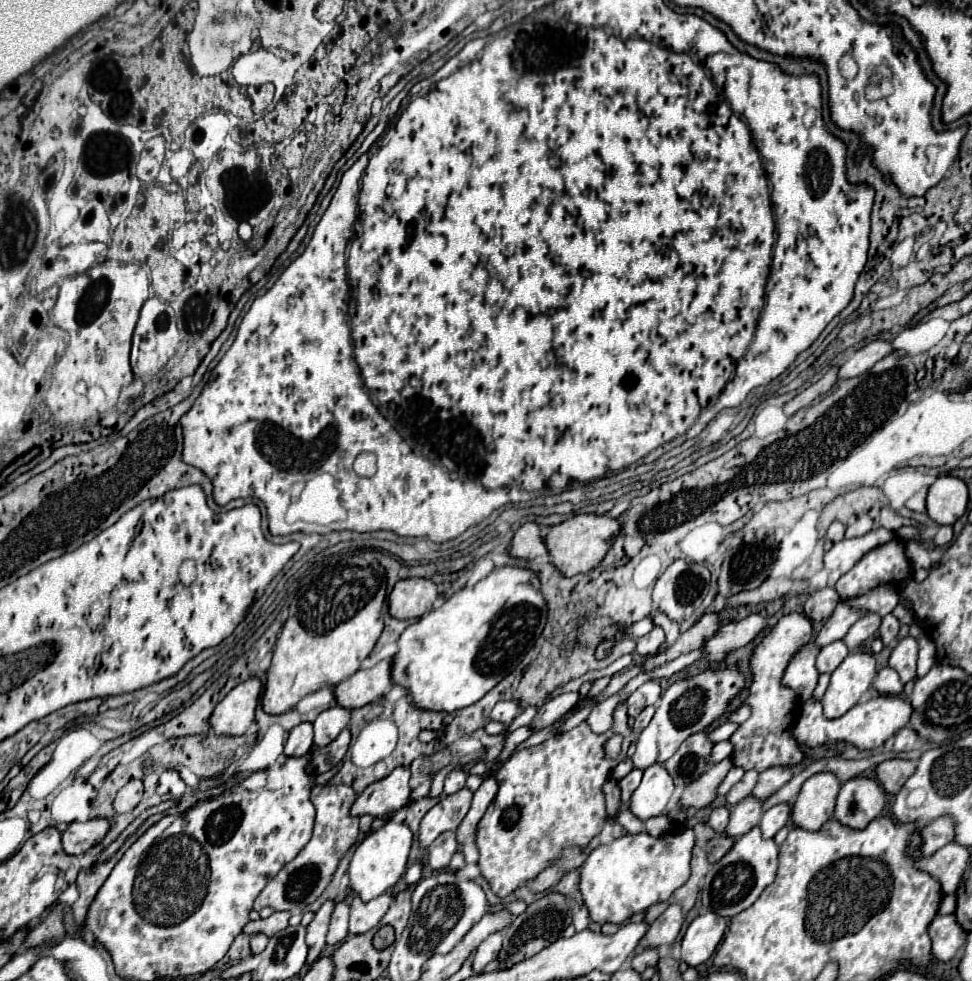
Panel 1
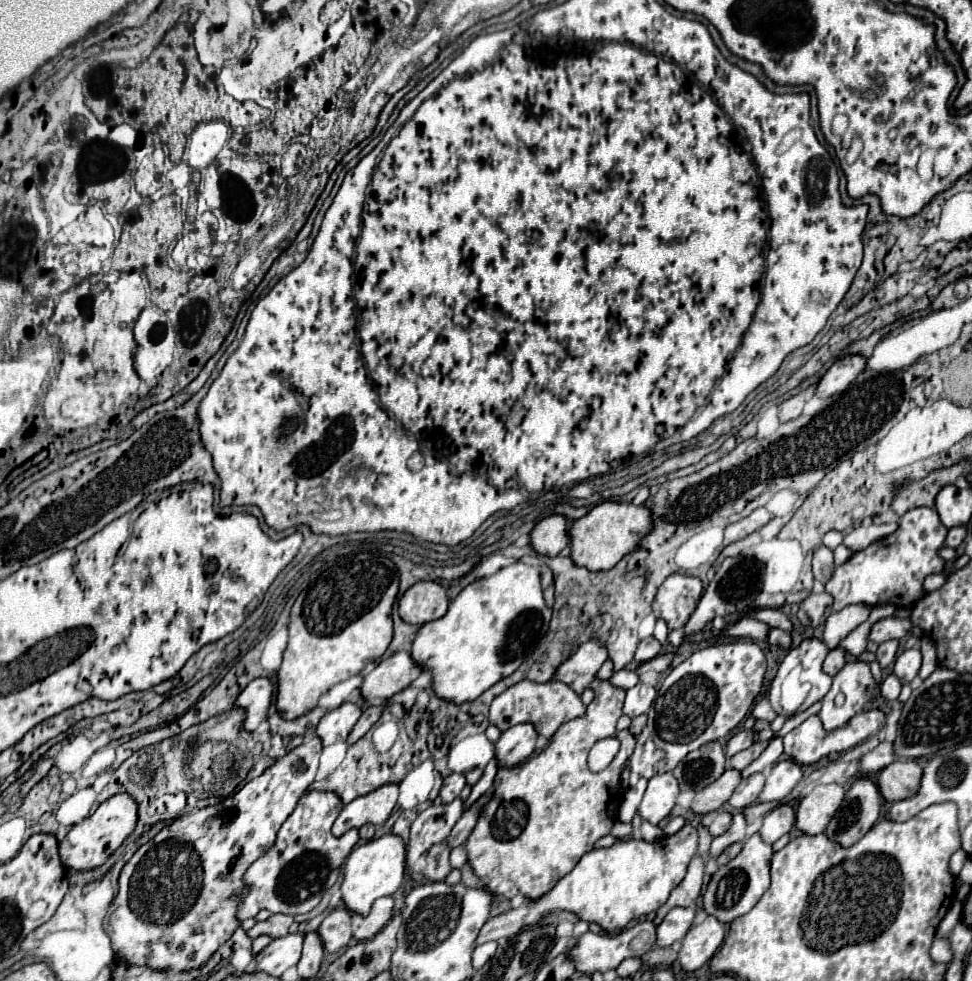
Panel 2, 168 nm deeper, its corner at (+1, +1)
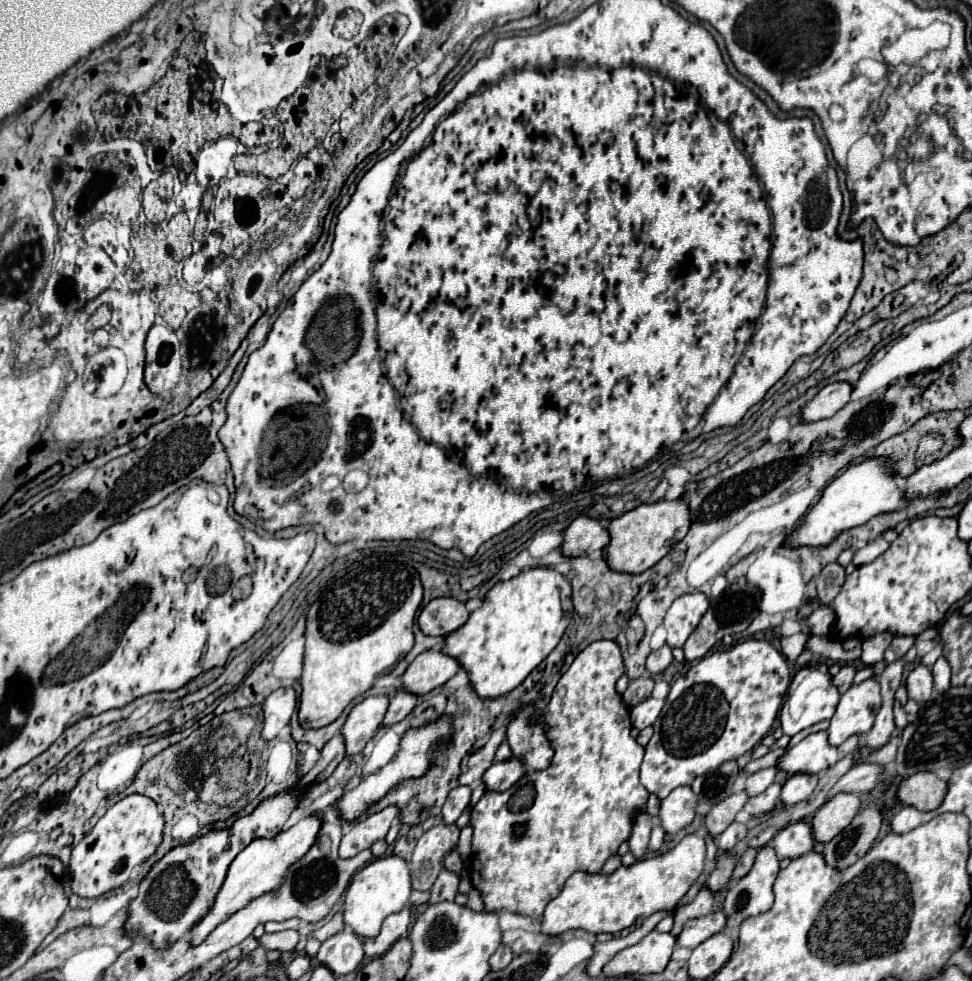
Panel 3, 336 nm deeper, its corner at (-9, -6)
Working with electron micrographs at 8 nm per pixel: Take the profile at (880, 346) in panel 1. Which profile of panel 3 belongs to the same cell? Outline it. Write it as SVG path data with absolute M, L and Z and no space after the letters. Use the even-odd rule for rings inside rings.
M831 382L827 384L805 408L803 420L815 422L823 418L831 418L837 410L841 410L851 400L853 386L849 382Z

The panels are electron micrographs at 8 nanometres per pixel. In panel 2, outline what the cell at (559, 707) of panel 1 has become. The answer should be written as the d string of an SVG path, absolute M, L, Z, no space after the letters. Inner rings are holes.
M529 723L515 725L513 729L503 731L501 739L495 743L497 767L513 769L513 765L525 761L535 751L535 741L537 741L537 733Z

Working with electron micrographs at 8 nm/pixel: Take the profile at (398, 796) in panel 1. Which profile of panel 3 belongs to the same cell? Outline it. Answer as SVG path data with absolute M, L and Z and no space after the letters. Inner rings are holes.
M387 806L377 814L367 816L365 820L357 822L351 832L347 832L341 840L339 846L339 856L343 858L351 858L357 852L369 848L375 840L385 838L385 834L389 832L389 826L393 822L393 818L399 816L399 808L397 806Z

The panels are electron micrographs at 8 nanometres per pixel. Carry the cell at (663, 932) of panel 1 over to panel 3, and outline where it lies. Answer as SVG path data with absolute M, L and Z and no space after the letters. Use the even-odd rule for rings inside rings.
M715 912L715 914L707 914L707 916L687 920L681 934L677 936L677 946L697 948L703 940L707 940L709 936L713 936L715 932L721 932L721 930L725 930L723 912Z

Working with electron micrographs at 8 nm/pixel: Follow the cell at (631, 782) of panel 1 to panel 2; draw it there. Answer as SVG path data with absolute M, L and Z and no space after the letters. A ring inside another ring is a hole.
M641 777L641 779L637 781L637 785L633 785L629 791L625 791L623 803L621 803L621 807L619 807L619 817L617 817L617 821L621 821L621 823L631 823L633 815L637 813L637 807L639 807L639 803L641 803L641 799L643 799L645 789L647 789L647 781Z

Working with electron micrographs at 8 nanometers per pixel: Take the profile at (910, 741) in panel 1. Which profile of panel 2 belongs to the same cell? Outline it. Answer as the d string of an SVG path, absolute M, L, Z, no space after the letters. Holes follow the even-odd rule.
M883 741L879 743L873 751L865 753L857 763L859 763L859 773L861 775L873 775L879 773L881 769L885 769L887 765L891 765L895 761L895 753L893 753L893 743Z

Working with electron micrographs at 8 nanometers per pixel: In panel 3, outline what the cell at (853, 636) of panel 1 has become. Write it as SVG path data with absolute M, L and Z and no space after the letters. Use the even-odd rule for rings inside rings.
M895 636L889 648L885 650L885 660L897 660L899 656L905 656L905 652L915 644L915 636Z

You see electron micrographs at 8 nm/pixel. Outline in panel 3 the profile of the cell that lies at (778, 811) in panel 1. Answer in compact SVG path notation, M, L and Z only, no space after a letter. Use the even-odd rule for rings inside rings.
M803 820L785 826L775 834L771 840L771 846L777 852L777 858L795 858L801 856L803 852L813 850L813 836L811 836L811 826Z

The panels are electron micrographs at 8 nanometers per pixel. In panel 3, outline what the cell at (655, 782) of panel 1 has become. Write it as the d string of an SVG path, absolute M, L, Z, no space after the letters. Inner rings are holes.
M679 786L675 788L667 798L661 800L661 808L659 808L659 820L661 826L667 834L675 834L681 828L685 828L693 816L695 816L695 808L697 808L697 796L691 792L689 786Z

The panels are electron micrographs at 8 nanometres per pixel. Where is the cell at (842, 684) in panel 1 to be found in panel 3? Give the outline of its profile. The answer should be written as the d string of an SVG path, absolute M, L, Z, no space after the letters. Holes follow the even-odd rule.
M877 678L853 684L839 700L829 726L829 744L839 746L853 734L865 734L873 728L881 708L881 688Z

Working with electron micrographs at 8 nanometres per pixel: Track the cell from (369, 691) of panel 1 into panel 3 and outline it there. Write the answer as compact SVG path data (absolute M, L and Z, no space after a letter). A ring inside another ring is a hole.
M433 650L423 652L403 672L401 690L415 696L425 696L427 692L443 686L457 670L459 664L455 658Z

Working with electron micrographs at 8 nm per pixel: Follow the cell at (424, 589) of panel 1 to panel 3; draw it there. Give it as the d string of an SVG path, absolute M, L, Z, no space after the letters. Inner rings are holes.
M433 598L419 612L417 624L427 636L447 636L465 624L469 612L463 602L455 598Z

